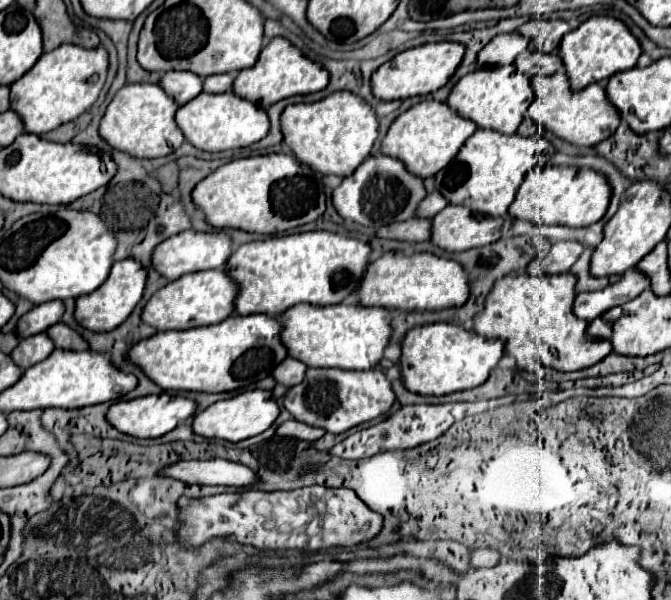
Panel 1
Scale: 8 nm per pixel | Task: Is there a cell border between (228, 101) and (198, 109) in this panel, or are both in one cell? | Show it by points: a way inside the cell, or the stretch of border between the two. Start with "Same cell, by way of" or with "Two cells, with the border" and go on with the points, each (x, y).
Same cell, by way of (213, 110)

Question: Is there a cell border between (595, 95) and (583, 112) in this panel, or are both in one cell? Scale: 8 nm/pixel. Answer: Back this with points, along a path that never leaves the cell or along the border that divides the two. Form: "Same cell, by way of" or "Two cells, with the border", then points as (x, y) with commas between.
Same cell, by way of (586, 102)

